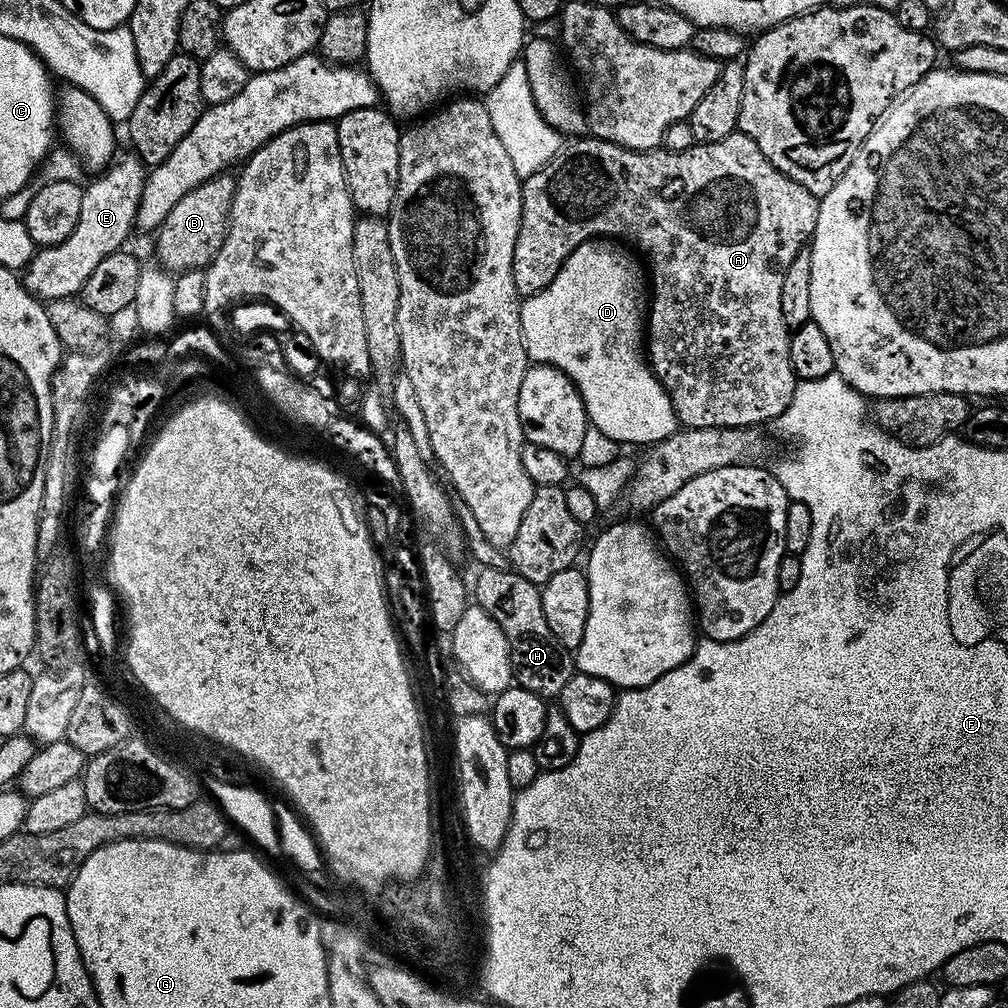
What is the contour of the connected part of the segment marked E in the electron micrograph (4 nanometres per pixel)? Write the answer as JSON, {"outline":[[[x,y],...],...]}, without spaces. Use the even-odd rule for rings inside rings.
{"outline":[[[121,155],[113,159],[92,185],[82,194],[82,214],[78,214],[78,226],[70,238],[49,248],[40,248],[27,268],[23,269],[24,287],[41,301],[66,300],[75,297],[83,288],[86,278],[94,274],[98,262],[125,247],[124,239],[134,232],[138,202],[142,202],[142,190],[146,179],[145,165],[135,155]]]}

